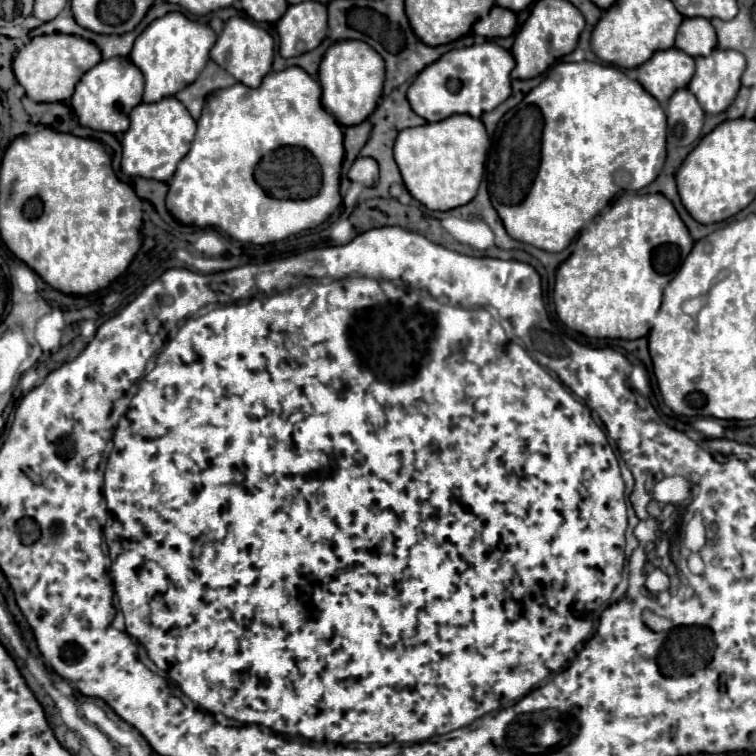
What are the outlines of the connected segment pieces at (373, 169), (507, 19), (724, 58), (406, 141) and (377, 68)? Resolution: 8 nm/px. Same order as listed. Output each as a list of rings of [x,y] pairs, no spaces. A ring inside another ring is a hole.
[[[358,157],[348,171],[348,179],[366,187],[374,187],[378,183],[378,163],[374,163],[370,157]]]
[[[494,5],[488,13],[486,19],[480,19],[474,25],[474,33],[486,39],[496,39],[496,37],[510,37],[517,33],[519,27],[516,13],[506,11],[498,5]]]
[[[714,49],[710,57],[696,59],[696,73],[694,73],[688,89],[690,89],[690,93],[694,93],[698,103],[702,103],[702,109],[708,115],[718,115],[718,113],[726,111],[730,107],[730,103],[734,101],[734,97],[740,89],[740,77],[742,77],[744,69],[746,69],[746,59],[740,51]]]
[[[452,115],[438,123],[410,127],[398,133],[394,159],[410,195],[430,211],[450,211],[474,199],[484,173],[488,135],[484,123],[470,115]]]
[[[338,41],[328,47],[318,81],[322,85],[322,105],[324,109],[344,127],[358,125],[366,121],[382,95],[384,85],[384,61],[382,57],[364,41]]]

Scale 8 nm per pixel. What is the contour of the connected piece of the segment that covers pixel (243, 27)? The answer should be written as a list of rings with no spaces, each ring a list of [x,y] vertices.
[[[232,17],[226,21],[222,33],[218,35],[216,45],[210,51],[210,59],[216,61],[222,69],[230,71],[238,83],[244,83],[246,87],[258,87],[264,79],[264,75],[272,67],[272,55],[274,55],[274,39],[258,25],[244,17]]]

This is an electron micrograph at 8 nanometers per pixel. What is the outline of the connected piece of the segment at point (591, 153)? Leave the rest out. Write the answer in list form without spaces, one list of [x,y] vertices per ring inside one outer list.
[[[562,61],[548,69],[544,81],[522,99],[522,103],[516,107],[514,117],[504,127],[500,143],[498,143],[498,173],[494,175],[492,185],[490,185],[490,199],[512,239],[518,239],[522,243],[534,245],[534,247],[550,251],[550,253],[560,253],[570,245],[572,239],[579,235],[584,224],[588,223],[590,219],[594,219],[608,205],[608,201],[616,193],[638,191],[638,189],[650,185],[662,171],[664,159],[666,159],[666,115],[664,109],[650,93],[644,91],[644,87],[638,81],[630,79],[624,71],[613,65],[592,63],[592,61],[580,61],[580,63],[564,63]]]

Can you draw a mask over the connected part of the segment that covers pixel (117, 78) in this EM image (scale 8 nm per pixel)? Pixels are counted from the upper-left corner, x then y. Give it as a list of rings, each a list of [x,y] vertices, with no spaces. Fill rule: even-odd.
[[[128,57],[104,59],[96,67],[86,71],[78,81],[76,91],[72,95],[72,109],[82,127],[106,131],[112,135],[124,133],[126,127],[130,125],[128,119],[130,111],[138,103],[142,103],[142,91],[144,91],[144,77]]]

